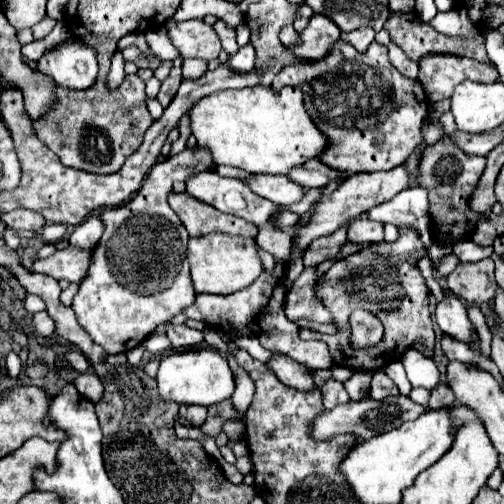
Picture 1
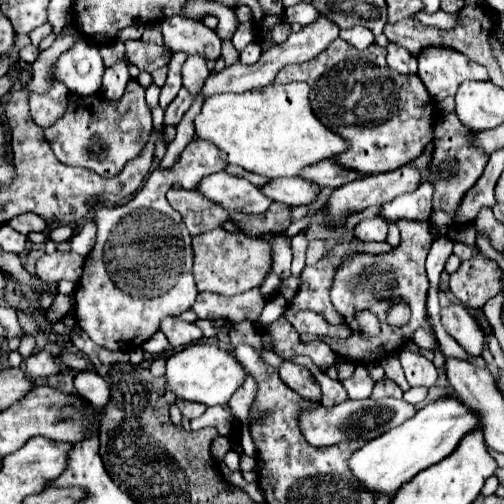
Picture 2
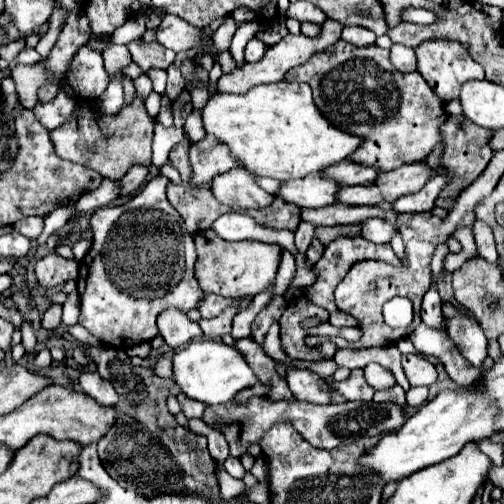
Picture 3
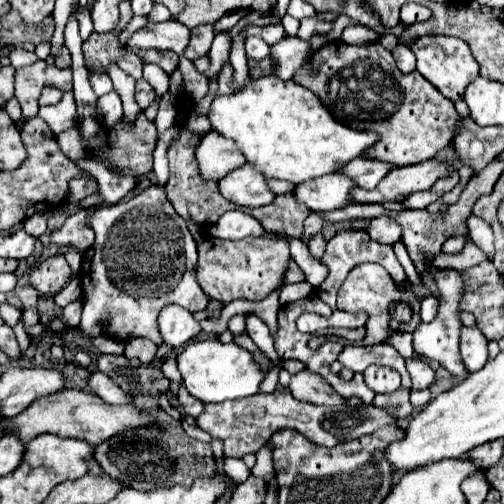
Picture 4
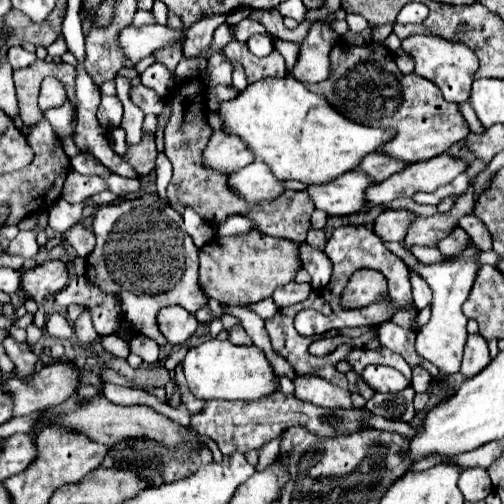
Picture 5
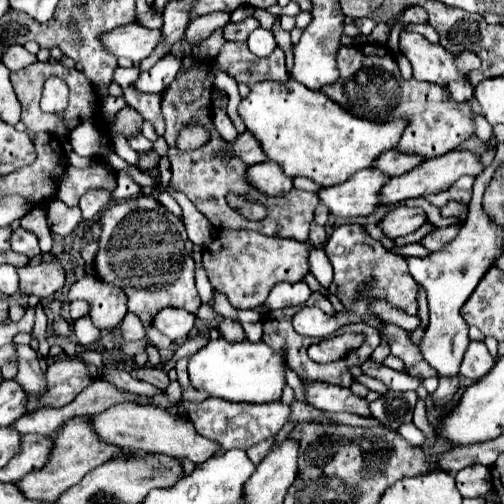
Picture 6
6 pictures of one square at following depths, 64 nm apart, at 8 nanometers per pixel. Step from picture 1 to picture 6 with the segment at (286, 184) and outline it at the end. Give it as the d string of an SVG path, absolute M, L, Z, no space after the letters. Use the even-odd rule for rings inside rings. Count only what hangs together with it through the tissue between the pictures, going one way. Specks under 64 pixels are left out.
M364 168L356 172L356 176L350 176L344 184L320 188L318 198L334 216L340 218L368 216L380 206L378 194L386 180L388 176L384 176L382 172Z

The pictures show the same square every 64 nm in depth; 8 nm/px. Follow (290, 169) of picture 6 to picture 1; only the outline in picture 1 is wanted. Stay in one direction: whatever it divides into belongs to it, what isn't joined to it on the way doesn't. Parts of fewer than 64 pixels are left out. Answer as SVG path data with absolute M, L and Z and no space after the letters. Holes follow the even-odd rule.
M260 86L208 94L188 110L188 118L190 118L192 136L196 138L198 148L206 150L212 156L216 166L220 164L234 166L250 174L256 174L256 172L286 174L290 168L304 164L310 158L316 158L328 144L326 138L310 120L308 112L304 110L302 90L296 86L286 86L280 90L280 94L274 94L270 88L260 88Z

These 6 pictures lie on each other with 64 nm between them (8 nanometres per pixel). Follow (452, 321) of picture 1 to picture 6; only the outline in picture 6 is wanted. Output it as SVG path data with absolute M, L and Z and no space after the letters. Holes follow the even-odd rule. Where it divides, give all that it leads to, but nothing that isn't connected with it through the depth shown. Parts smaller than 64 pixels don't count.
M470 340L468 350L464 354L464 360L462 360L462 366L460 366L460 374L470 378L472 382L476 382L492 368L494 362L496 360L490 356L490 352L488 352L484 342Z

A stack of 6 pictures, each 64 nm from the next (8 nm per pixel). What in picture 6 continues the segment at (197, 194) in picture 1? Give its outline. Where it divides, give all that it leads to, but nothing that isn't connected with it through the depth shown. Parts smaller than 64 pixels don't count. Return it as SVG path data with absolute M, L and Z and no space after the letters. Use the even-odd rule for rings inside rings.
M270 160L248 166L248 172L244 176L248 178L248 184L252 184L252 188L264 192L266 196L282 196L292 190L292 178L284 176L278 164Z

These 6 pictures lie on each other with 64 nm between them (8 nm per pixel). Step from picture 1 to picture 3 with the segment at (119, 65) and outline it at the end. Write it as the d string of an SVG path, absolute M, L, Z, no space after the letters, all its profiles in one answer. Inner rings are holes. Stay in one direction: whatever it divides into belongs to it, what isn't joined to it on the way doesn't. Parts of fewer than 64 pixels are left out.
M114 74L110 76L110 84L108 88L104 90L104 94L100 96L100 110L104 114L116 114L122 104L124 104L124 88L122 88L122 80L124 80L124 74Z

